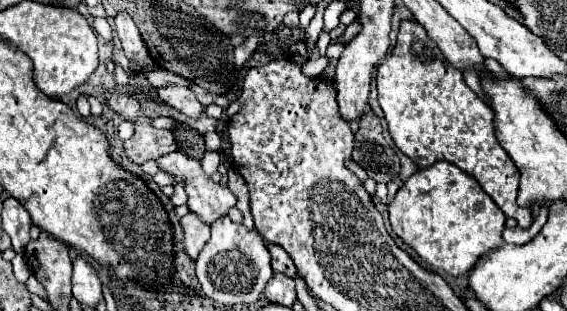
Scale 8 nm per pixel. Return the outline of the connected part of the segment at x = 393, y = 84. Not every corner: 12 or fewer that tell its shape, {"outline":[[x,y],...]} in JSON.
{"outline":[[401,23],[377,67],[389,133],[421,169],[475,175],[519,227],[519,169],[493,109]]}

